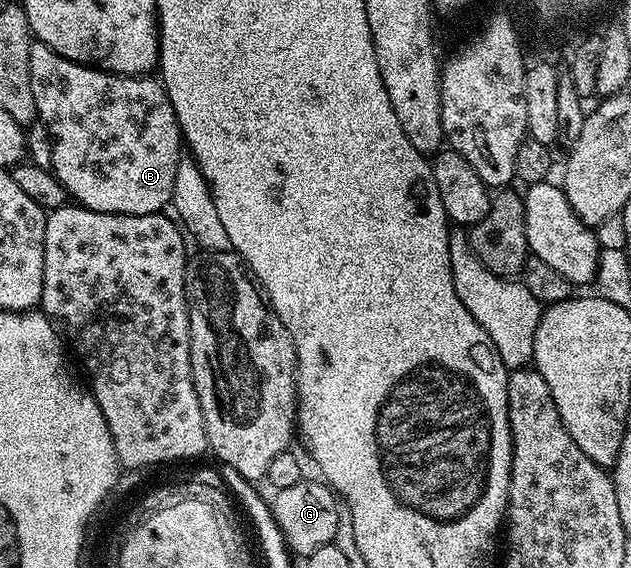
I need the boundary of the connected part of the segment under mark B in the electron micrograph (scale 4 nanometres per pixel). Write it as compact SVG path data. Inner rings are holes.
M39 42L33 43L30 50L30 86L34 90L34 102L39 119L43 120L48 128L48 135L52 137L52 167L60 185L64 187L65 193L79 207L89 208L95 212L112 212L116 216L154 216L165 211L172 202L174 194L174 178L178 174L178 166L182 159L182 137L178 118L174 114L174 106L168 97L168 91L159 79L151 75L143 76L120 76L116 72L106 72L103 68L97 68L91 64L79 64L70 58L62 58L50 46Z

